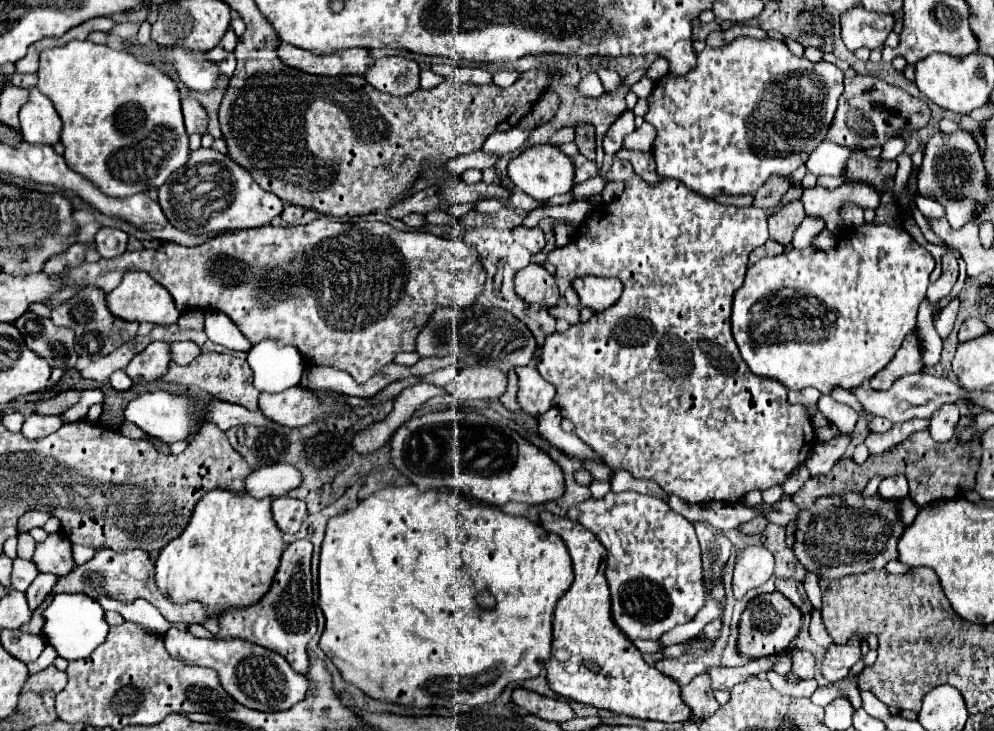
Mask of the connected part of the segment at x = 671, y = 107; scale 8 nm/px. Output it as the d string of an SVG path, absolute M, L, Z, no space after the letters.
M740 36L734 42L730 42L724 48L704 48L698 56L698 64L696 70L692 74L684 74L684 78L672 78L672 74L662 76L650 98L648 98L648 112L644 114L644 120L648 124L652 124L656 128L656 140L652 146L654 152L654 160L656 160L656 172L664 178L678 178L682 180L690 190L696 190L696 194L706 196L706 198L714 198L716 194L728 194L728 196L744 196L744 194L754 194L760 186L764 186L764 182L772 176L772 174L780 174L780 176L790 176L794 174L794 170L798 170L800 166L806 164L808 154L820 146L828 134L828 126L832 122L832 116L836 112L838 106L838 98L842 94L844 88L844 74L830 62L810 62L804 56L796 56L792 54L784 42L780 40L758 40L758 38L750 38L750 36Z

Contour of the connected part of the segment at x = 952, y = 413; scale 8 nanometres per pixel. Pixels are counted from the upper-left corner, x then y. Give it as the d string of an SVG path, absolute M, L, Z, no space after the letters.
M948 404L942 406L940 410L936 410L936 414L932 414L930 418L930 434L936 442L946 442L952 438L956 424L960 418L960 410L958 404Z

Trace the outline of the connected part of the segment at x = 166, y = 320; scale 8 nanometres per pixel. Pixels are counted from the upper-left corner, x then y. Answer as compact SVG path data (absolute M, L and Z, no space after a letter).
M128 272L126 278L120 282L120 286L106 296L106 300L112 314L116 314L122 320L126 318L136 322L152 322L160 326L170 326L170 324L176 324L180 318L180 312L176 310L174 300L170 298L170 292L164 286L160 286L154 278L150 278L146 272Z

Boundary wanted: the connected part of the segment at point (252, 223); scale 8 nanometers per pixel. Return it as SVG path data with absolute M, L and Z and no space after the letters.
M214 148L190 152L188 162L180 166L180 170L174 170L158 192L158 204L162 206L170 224L190 234L266 226L284 208L282 200L260 188L248 170Z

